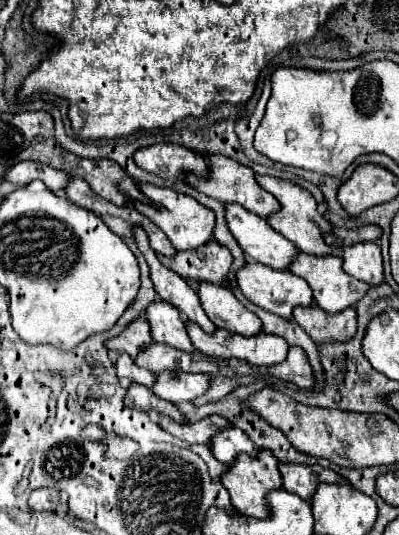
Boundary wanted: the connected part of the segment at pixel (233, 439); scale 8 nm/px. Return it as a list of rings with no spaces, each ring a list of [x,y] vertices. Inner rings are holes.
[[[231,426],[231,428],[225,428],[213,436],[211,452],[219,462],[233,464],[239,454],[247,454],[247,456],[255,458],[259,450],[251,442],[251,438],[247,438],[247,434],[243,434],[243,430]]]

